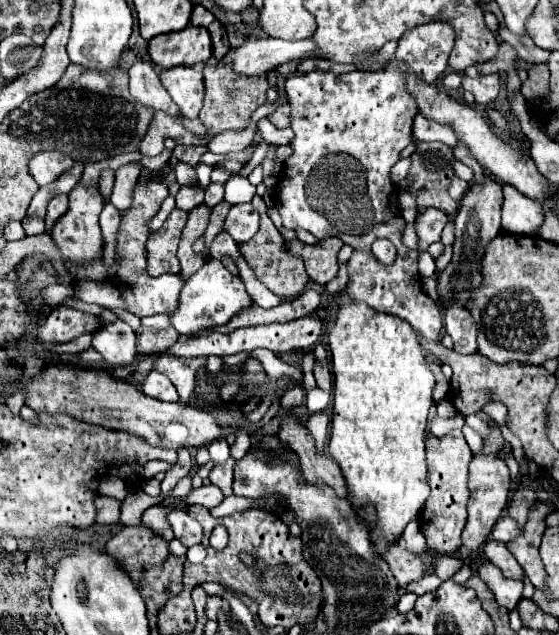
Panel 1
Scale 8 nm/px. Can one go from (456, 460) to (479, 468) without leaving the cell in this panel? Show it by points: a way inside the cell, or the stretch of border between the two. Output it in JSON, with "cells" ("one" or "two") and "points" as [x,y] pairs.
{"cells":"two","points":[[463,546],[461,534],[465,524],[468,522],[467,504],[469,501],[469,489],[467,484],[469,464],[473,459],[473,454]]}

